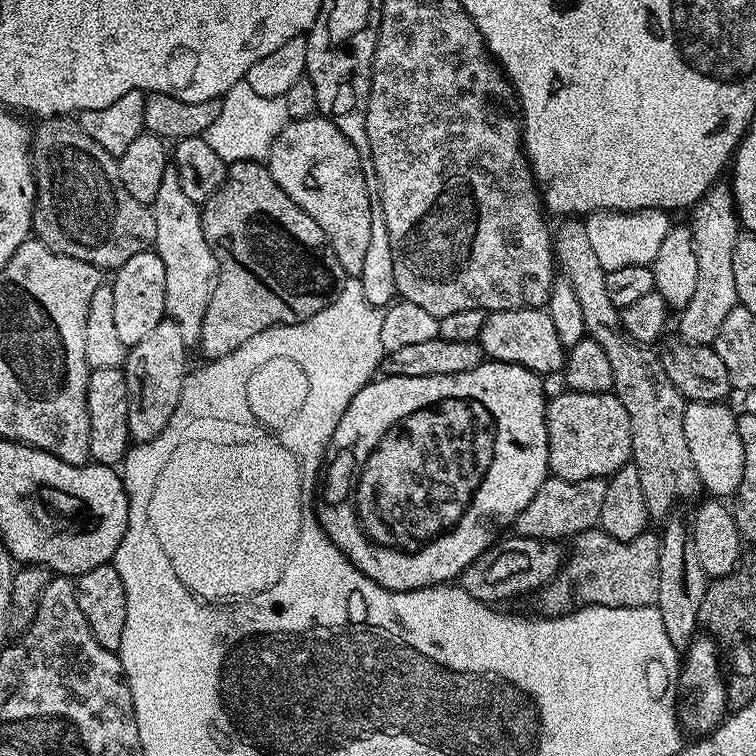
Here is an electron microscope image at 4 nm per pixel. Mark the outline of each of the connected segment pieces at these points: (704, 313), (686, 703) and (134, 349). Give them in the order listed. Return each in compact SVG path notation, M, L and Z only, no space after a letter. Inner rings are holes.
M717 182L691 209L690 227L694 238L694 250L698 254L698 287L686 306L679 309L679 339L687 344L715 345L718 330L726 322L726 314L738 307L734 290L734 242L742 225L736 214L736 201L727 183Z
M698 636L685 649L686 658L682 660L677 673L676 718L689 737L699 738L713 732L726 719L729 711L726 678L720 670L720 654L713 639ZM725 711L725 712L724 712Z
M167 318L160 320L142 342L129 347L123 370L128 391L128 435L135 443L150 442L166 430L166 422L170 422L182 398L184 378L190 371L188 352L190 346L182 338L182 330Z

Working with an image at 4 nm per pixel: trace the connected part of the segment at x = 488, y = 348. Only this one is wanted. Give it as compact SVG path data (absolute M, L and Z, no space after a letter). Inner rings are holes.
M544 308L487 313L478 343L487 359L517 364L537 374L559 373L566 363L566 349L562 338L558 338L558 326L554 326L554 318Z

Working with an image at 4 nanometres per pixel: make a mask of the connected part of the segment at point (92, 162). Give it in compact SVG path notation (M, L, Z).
M44 118L31 133L32 171L36 173L36 208L32 211L32 230L50 250L90 262L101 270L115 270L134 254L149 251L156 242L156 223L151 207L134 198L118 178L117 157L112 156L90 134L80 129L79 123L68 118Z

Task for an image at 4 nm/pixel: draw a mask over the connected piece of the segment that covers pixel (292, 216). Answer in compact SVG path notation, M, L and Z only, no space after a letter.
M255 160L228 164L222 186L218 186L201 207L200 225L218 266L214 298L210 298L210 306L206 306L198 341L205 361L226 358L226 354L238 350L242 342L250 342L250 338L262 334L262 330L278 324L297 324L318 314L338 295L346 279L342 266L338 266L338 258L334 258L334 250L330 250L326 234L322 234L322 226L274 182L263 163Z

